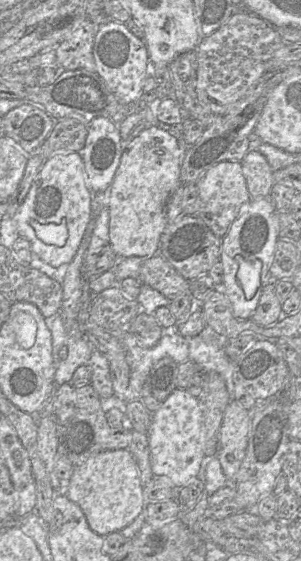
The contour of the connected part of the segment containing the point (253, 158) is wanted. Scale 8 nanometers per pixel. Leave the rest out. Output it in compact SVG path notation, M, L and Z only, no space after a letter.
M248 151L241 165L250 198L269 198L274 181L273 170L266 158L258 151Z

